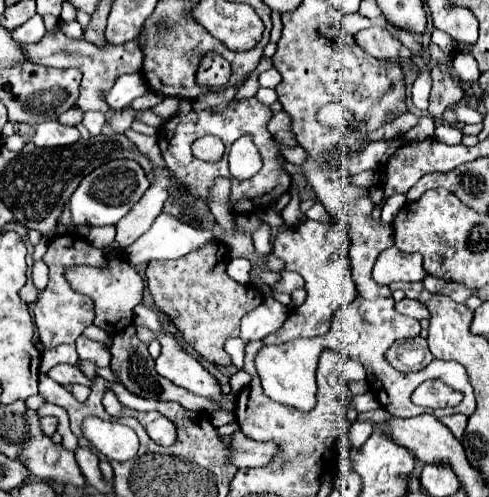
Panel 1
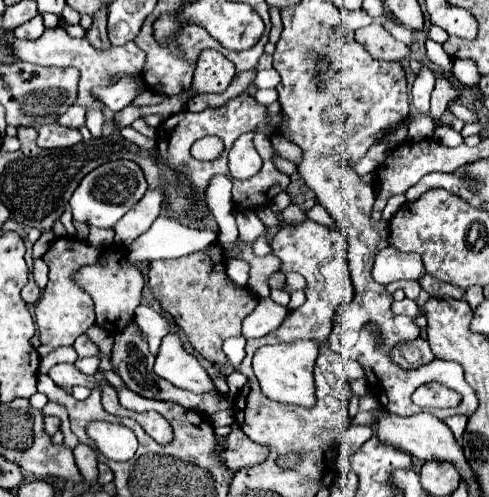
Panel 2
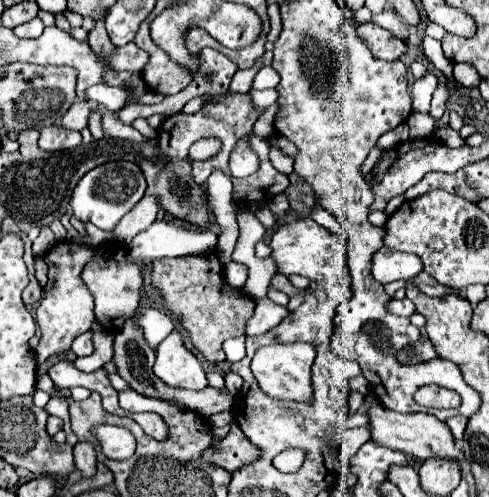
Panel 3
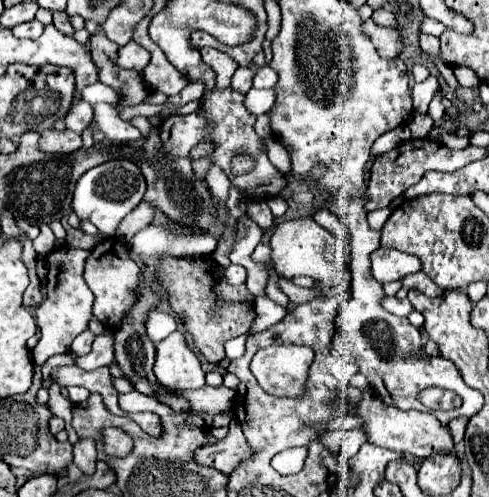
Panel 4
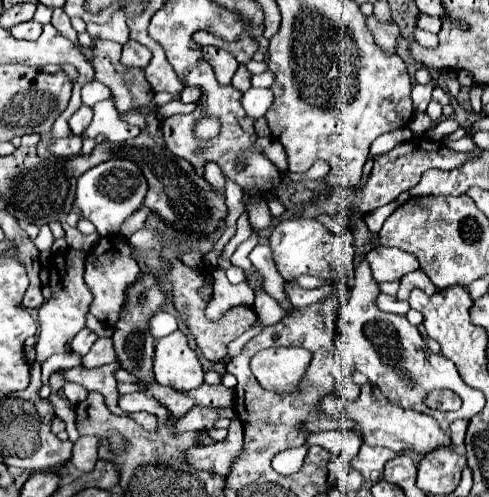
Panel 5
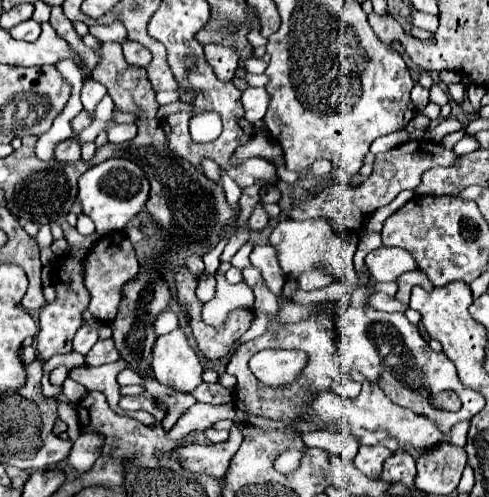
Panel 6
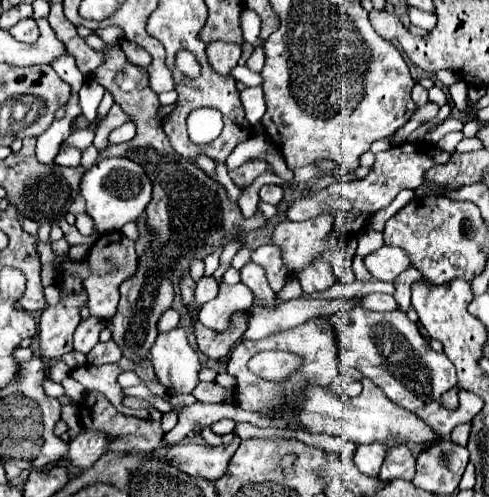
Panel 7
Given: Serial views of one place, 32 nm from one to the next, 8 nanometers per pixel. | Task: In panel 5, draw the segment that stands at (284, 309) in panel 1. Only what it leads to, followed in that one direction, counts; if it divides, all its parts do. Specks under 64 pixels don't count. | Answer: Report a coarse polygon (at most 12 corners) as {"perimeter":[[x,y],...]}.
{"perimeter":[[256,290],[254,312],[264,326],[278,322],[282,306],[264,290]]}

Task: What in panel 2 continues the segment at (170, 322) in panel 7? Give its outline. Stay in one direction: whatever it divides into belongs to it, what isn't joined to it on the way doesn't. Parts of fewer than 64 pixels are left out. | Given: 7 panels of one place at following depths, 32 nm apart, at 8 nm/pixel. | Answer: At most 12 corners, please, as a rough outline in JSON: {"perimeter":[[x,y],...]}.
{"perimeter":[[146,304],[134,320],[146,334],[150,352],[170,332],[170,322]]}

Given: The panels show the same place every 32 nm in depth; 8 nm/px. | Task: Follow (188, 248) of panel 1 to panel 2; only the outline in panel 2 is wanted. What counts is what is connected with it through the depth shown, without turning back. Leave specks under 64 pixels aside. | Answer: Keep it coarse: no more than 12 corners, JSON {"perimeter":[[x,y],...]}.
{"perimeter":[[158,216],[128,246],[130,262],[180,258],[216,244],[216,232]]}

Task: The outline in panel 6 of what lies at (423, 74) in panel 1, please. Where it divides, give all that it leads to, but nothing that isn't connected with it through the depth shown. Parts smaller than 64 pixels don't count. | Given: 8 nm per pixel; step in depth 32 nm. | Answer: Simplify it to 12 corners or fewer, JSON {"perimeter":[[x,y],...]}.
{"perimeter":[[420,84],[412,88],[412,102],[416,110],[424,108],[428,100],[428,88]]}

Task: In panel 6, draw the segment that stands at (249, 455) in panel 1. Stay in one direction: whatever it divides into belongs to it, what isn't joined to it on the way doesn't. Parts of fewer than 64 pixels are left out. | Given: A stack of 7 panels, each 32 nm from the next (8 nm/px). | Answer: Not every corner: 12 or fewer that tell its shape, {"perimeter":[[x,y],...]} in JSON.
{"perimeter":[[238,422],[230,440],[184,444],[174,454],[188,472],[222,478],[242,442]]}

